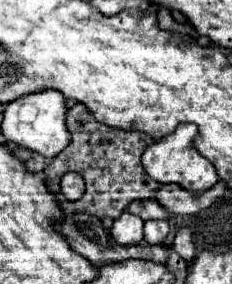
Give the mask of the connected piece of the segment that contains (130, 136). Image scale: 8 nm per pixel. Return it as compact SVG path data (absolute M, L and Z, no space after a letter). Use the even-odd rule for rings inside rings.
M77 103L75 107L67 111L67 127L73 137L71 137L71 143L57 157L45 159L43 155L33 153L33 157L25 163L31 173L45 173L49 177L49 189L57 195L57 201L65 215L89 213L99 219L107 219L107 217L117 219L131 201L155 197L155 189L159 189L161 185L153 181L141 165L143 151L147 149L149 143L153 143L151 137L147 137L141 131L123 131L123 129L107 127L105 123L99 123L91 115L91 111L81 103ZM69 171L79 173L87 183L85 195L75 203L67 201L63 193L59 191L61 177Z

